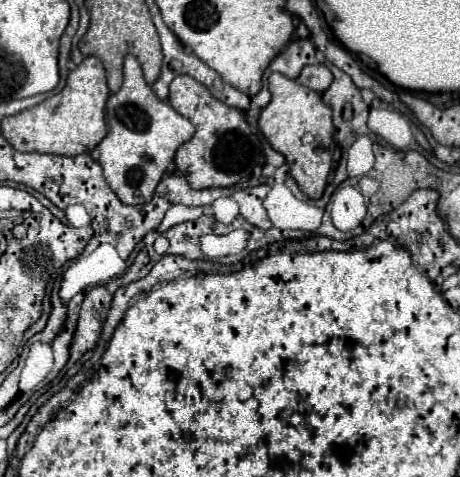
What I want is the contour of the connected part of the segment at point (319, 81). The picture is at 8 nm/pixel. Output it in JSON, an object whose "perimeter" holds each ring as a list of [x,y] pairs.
{"perimeter":[[[308,65],[302,69],[298,81],[316,93],[324,93],[334,81],[334,75],[326,65]]]}

